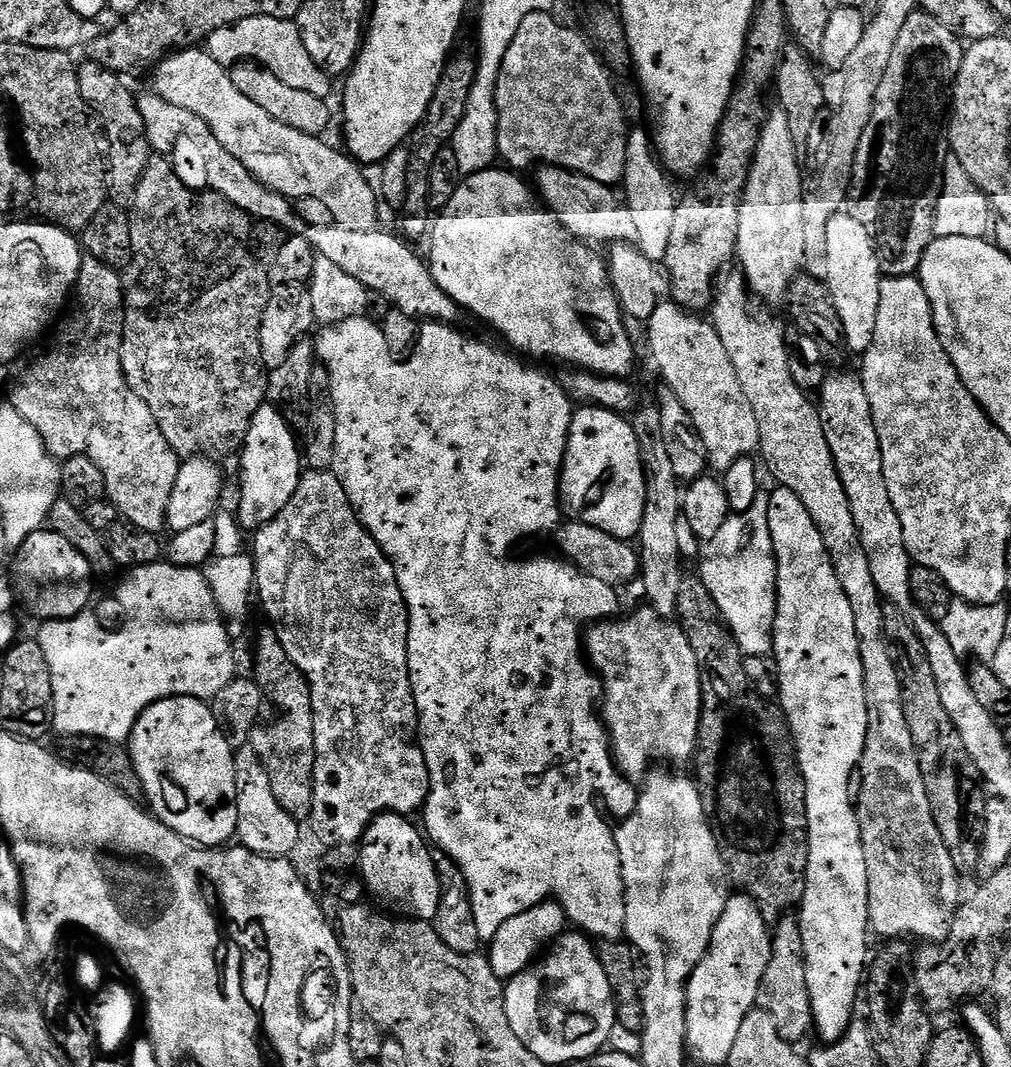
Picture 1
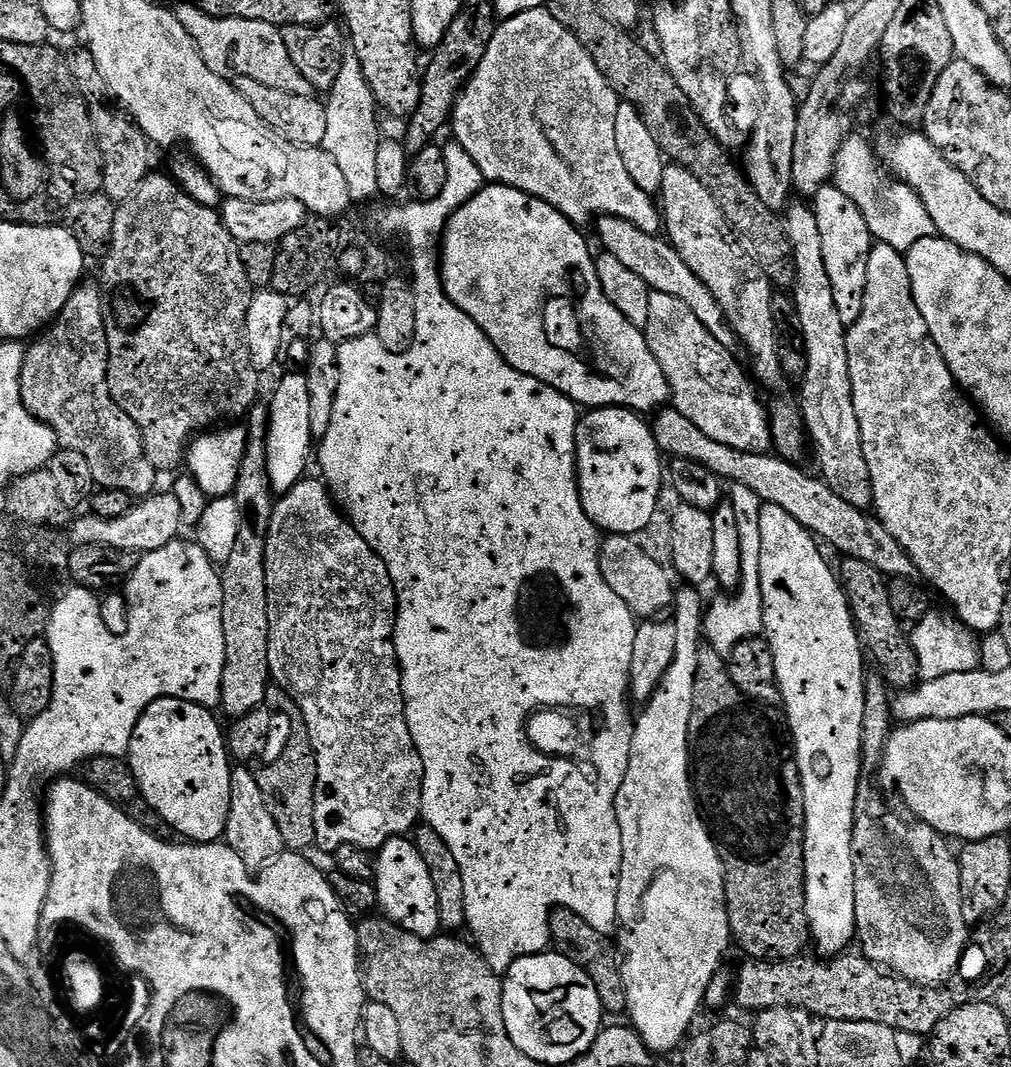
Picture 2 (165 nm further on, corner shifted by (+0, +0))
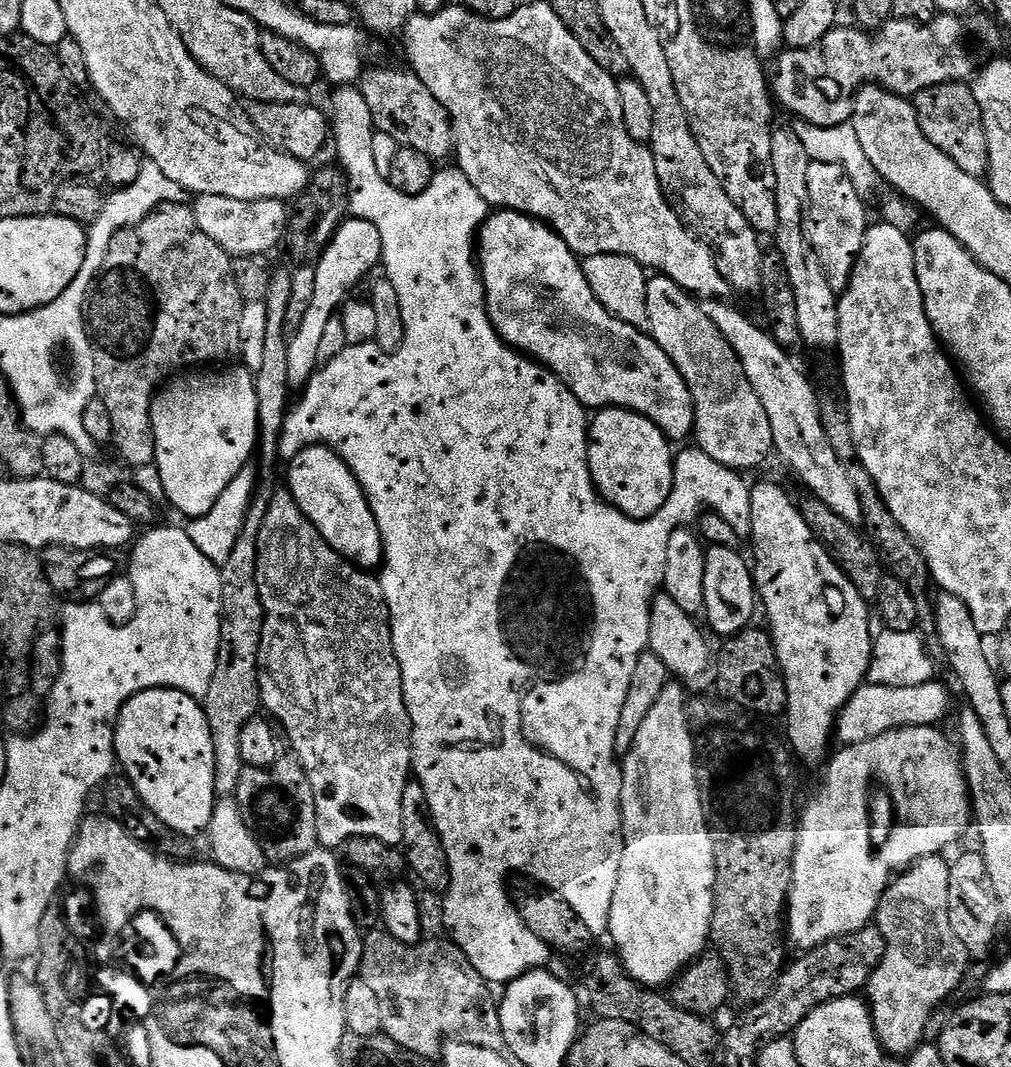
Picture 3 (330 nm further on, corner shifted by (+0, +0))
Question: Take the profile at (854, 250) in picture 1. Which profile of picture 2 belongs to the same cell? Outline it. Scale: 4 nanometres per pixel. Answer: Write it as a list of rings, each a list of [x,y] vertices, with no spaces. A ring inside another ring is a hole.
[[[828,186],[815,197],[814,207],[818,218],[818,230],[822,230],[822,258],[826,258],[826,274],[830,274],[830,286],[834,286],[834,302],[838,302],[838,314],[842,314],[842,322],[850,326],[862,314],[864,295],[866,294],[866,270],[868,259],[874,247],[870,230],[866,226],[866,218],[862,218],[862,210],[842,194],[835,186]]]

